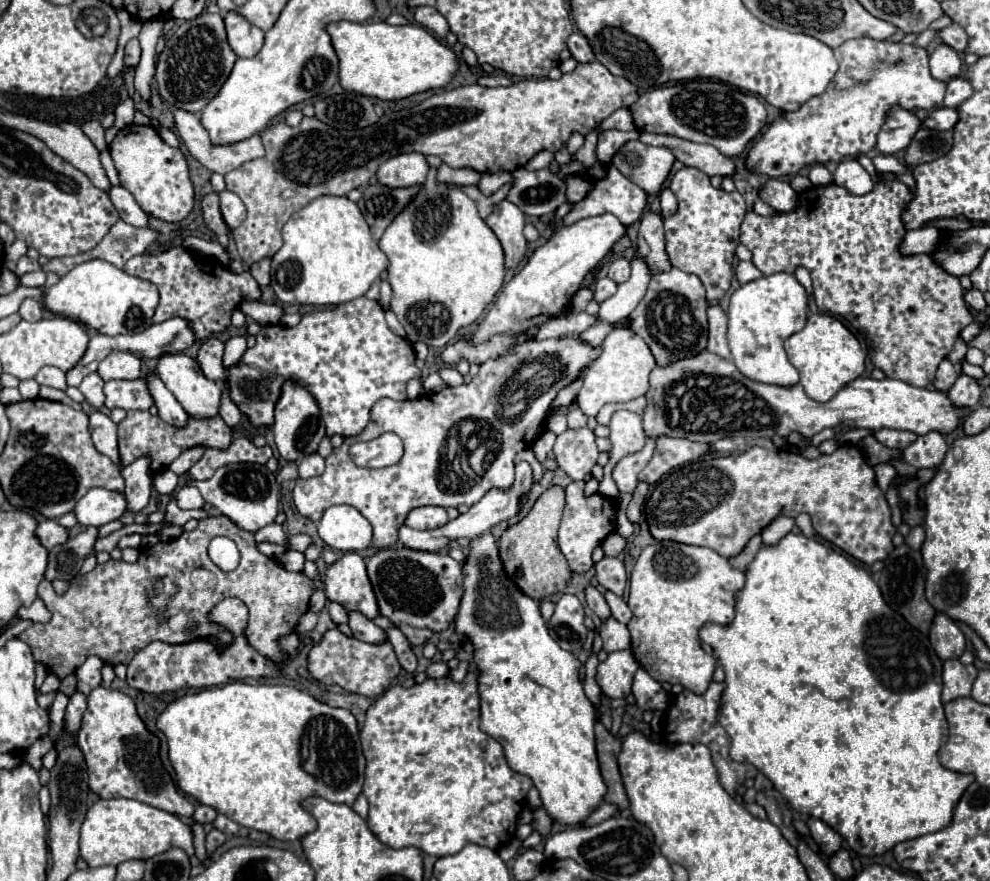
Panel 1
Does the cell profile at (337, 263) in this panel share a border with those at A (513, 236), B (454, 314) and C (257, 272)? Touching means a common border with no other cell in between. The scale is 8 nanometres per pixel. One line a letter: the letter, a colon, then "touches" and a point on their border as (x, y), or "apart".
A: apart
B: touches (384, 253)
C: touches (270, 271)

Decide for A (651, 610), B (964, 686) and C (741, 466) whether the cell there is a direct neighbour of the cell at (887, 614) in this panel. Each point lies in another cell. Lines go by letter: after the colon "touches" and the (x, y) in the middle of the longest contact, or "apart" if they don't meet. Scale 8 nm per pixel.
A: touches (733, 615)
B: touches (941, 684)
C: touches (847, 555)

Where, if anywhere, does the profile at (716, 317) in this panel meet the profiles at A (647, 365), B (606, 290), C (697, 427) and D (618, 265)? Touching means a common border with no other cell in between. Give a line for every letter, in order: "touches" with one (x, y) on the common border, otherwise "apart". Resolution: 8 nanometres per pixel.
A: apart
B: apart
C: touches (718, 355)
D: apart

